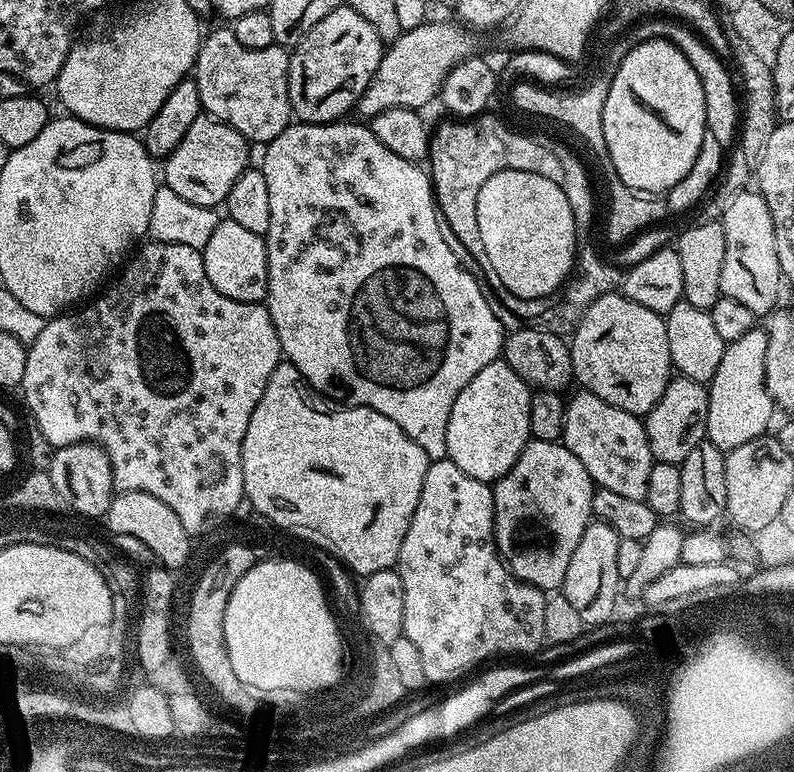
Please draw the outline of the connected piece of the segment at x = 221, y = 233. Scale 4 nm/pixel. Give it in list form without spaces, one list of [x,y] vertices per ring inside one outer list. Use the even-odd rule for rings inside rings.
[[[221,218],[210,234],[210,242],[202,249],[206,278],[218,294],[247,304],[261,303],[268,294],[268,271],[266,270],[266,246],[264,237],[238,226],[238,222]]]

